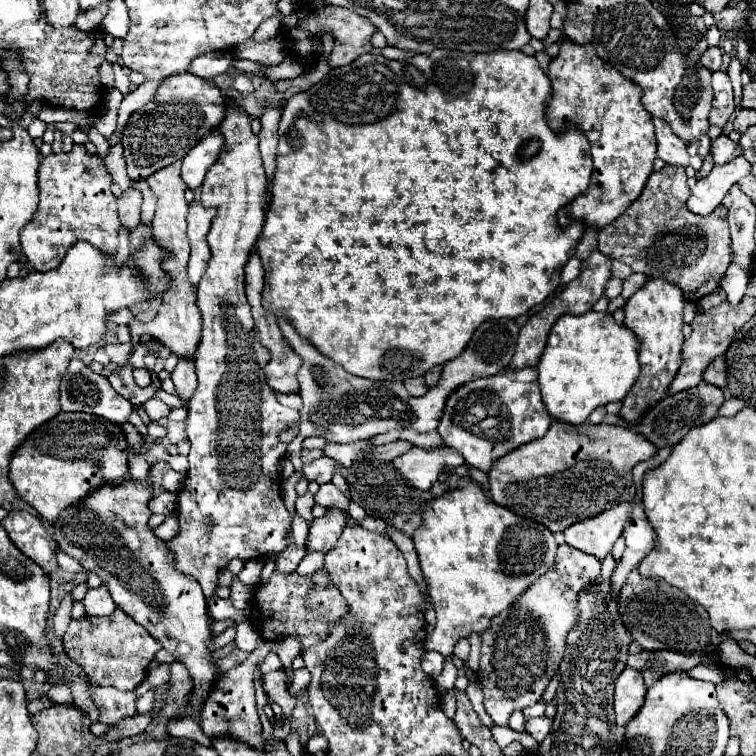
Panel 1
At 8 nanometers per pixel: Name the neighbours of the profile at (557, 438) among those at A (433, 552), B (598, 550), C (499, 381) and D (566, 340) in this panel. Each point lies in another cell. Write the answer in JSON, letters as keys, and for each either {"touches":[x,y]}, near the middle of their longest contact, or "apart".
{"A":{"touches":[519,515]},"B":{"touches":[596,515]},"C":{"touches":[519,447]},"D":{"touches":[569,424]}}

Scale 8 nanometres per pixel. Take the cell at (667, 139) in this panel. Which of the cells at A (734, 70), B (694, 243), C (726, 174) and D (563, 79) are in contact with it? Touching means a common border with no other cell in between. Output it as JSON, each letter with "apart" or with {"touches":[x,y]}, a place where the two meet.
{"A":"apart","B":{"touches":[675,165]},"C":"apart","D":{"touches":[655,136]}}

